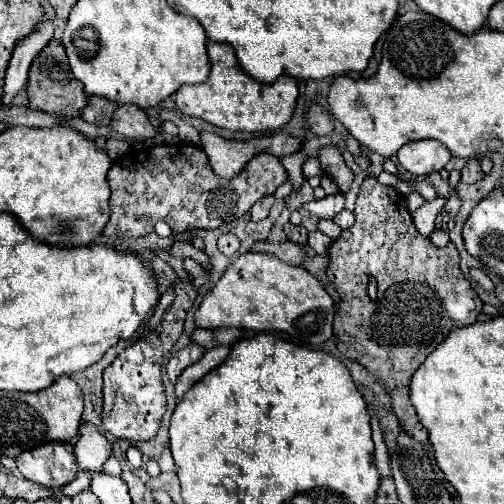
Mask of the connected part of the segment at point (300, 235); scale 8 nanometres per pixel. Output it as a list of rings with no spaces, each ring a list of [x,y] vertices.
[[[284,224],[284,232],[286,232],[286,236],[288,236],[288,240],[290,242],[296,242],[296,244],[302,244],[302,242],[306,242],[306,236],[308,236],[308,232],[306,232],[306,228],[300,224],[300,226],[294,226],[294,224]]]

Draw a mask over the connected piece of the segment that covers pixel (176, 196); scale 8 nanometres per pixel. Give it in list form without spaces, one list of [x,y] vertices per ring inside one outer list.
[[[182,143],[173,145],[171,149],[169,144],[161,144],[150,149],[149,153],[144,155],[145,159],[141,159],[140,155],[136,156],[136,152],[128,158],[128,154],[120,160],[116,160],[108,172],[108,184],[112,190],[110,196],[110,222],[104,226],[104,236],[106,238],[138,238],[144,234],[154,232],[154,224],[158,220],[164,220],[174,234],[184,232],[184,230],[196,230],[196,228],[206,228],[206,230],[214,230],[220,228],[240,216],[244,216],[254,202],[258,202],[262,196],[266,194],[274,194],[274,190],[284,184],[288,172],[284,170],[284,166],[280,164],[280,160],[272,154],[258,154],[254,156],[246,168],[234,178],[234,180],[222,180],[218,178],[210,164],[206,154],[201,152],[201,148],[194,144]]]

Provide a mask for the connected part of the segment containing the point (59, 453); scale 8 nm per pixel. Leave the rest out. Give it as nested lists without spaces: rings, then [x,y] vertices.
[[[50,442],[26,450],[16,456],[16,464],[24,478],[46,488],[62,488],[72,482],[78,472],[74,448],[68,442]]]

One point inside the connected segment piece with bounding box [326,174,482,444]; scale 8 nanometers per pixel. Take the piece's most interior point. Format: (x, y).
(422, 295)

